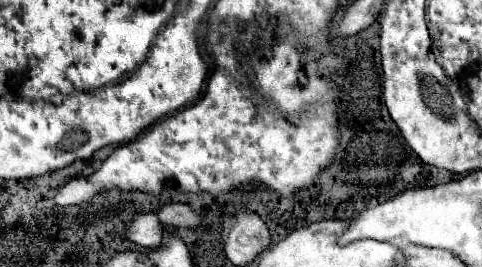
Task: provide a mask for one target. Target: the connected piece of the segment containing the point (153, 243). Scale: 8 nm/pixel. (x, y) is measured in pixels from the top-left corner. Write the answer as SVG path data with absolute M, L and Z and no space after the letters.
M153 212L149 214L137 214L127 226L125 226L125 238L129 242L135 242L139 246L157 248L163 240L163 226L159 224L157 216Z

